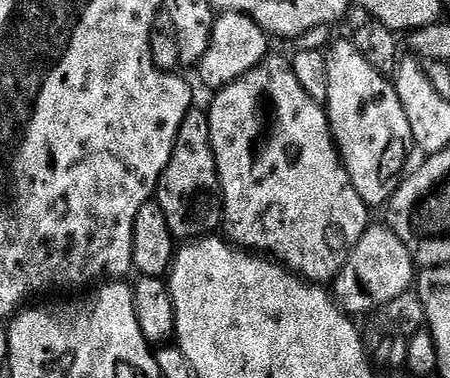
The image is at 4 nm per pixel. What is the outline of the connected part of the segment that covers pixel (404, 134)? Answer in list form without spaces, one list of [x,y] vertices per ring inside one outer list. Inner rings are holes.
[[[342,39],[337,45],[338,42],[328,53],[328,95],[324,102],[330,119],[330,131],[334,135],[334,144],[338,147],[338,156],[350,176],[350,185],[356,187],[362,202],[367,207],[385,206],[390,196],[398,190],[400,178],[403,176],[402,168],[406,165],[406,156],[410,149],[412,153],[408,115],[404,115],[404,107],[393,84],[383,74],[377,73],[372,63],[368,63],[368,59],[364,59],[364,55],[360,55],[360,51],[356,51],[349,40]]]

